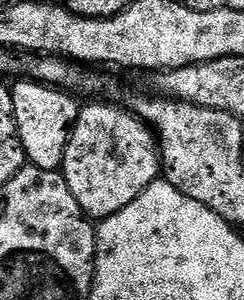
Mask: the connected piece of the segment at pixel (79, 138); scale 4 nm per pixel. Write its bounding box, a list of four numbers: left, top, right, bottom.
[60,101,161,221]

